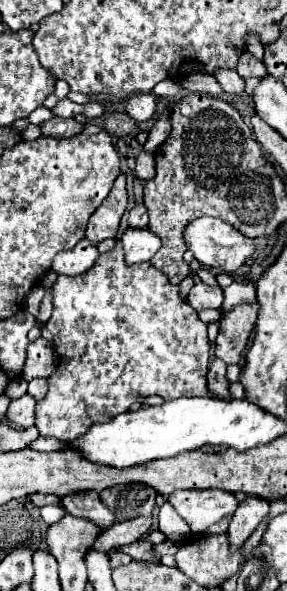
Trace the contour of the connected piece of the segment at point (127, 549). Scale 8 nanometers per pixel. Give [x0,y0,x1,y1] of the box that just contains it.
[121,540,159,562]

